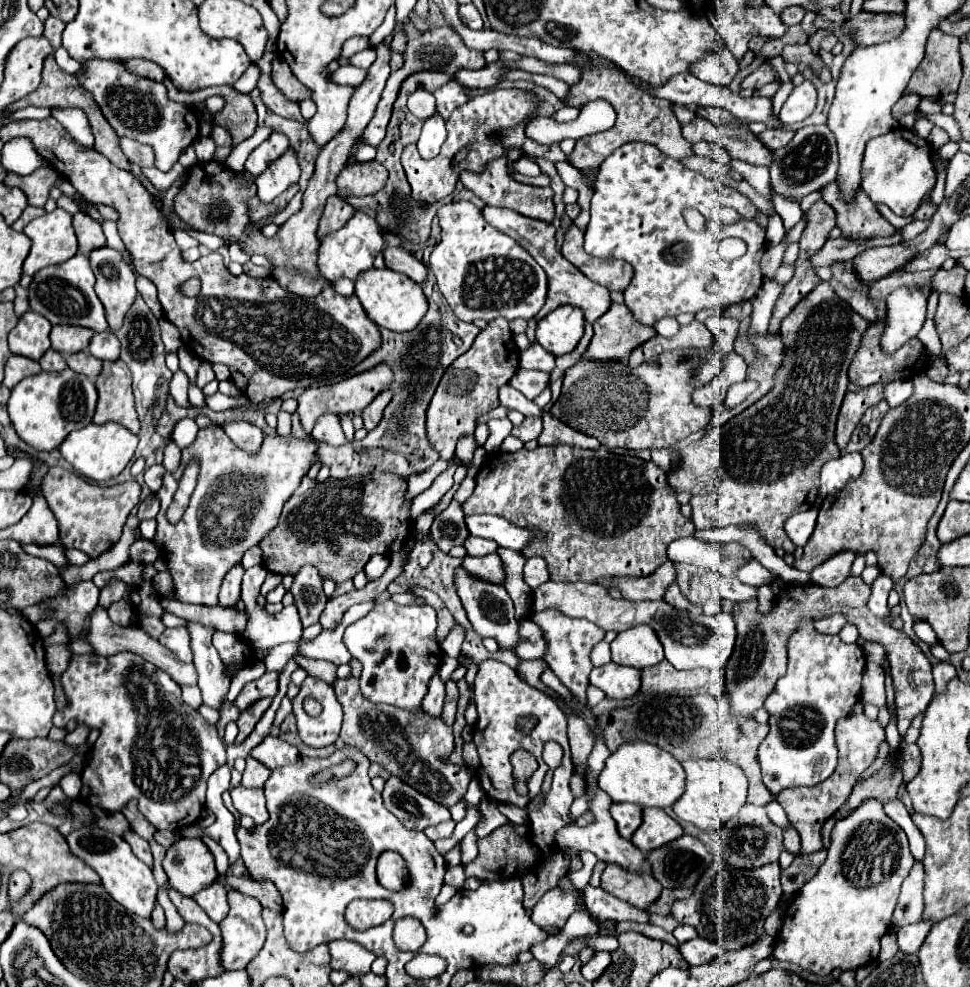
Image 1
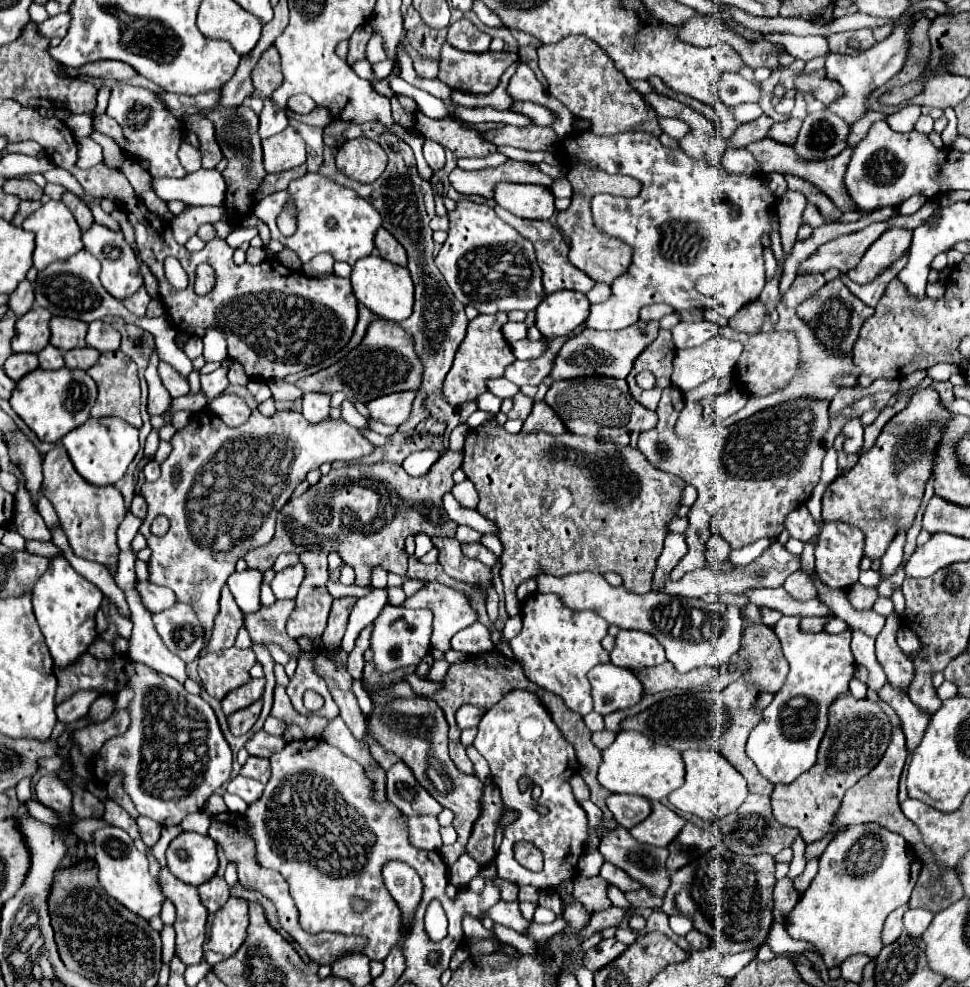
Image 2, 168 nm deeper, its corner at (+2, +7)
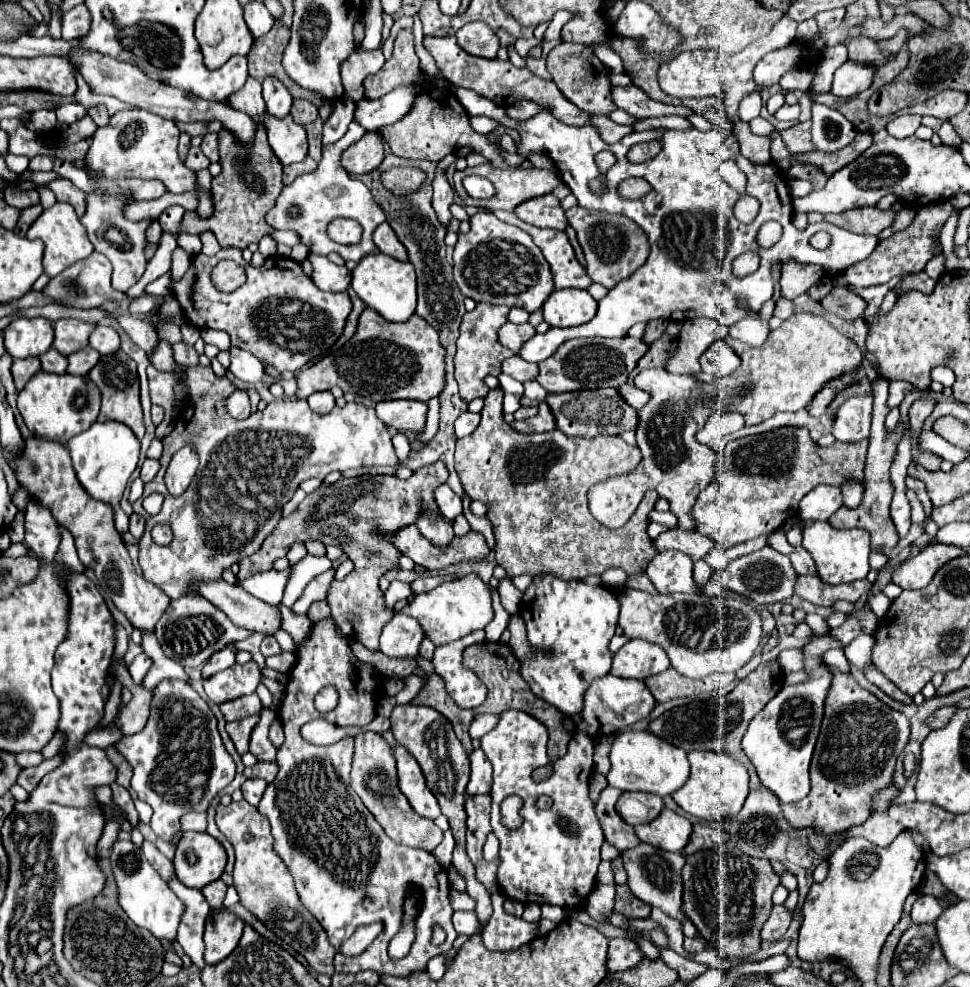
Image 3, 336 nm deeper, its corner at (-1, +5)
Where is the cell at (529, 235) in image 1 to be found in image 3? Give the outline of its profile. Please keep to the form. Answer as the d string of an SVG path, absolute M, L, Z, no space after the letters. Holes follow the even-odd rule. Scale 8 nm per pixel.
M494 210L494 216L498 216L506 224L522 228L524 232L528 232L532 236L534 244L542 250L544 258L550 264L556 288L588 288L592 284L586 270L578 264L578 260L574 256L574 248L568 242L566 232L552 230L552 228L534 228L534 226L522 222L514 212Z

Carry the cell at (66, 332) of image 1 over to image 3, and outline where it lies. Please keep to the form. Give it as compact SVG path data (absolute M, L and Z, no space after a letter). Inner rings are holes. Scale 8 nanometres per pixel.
M66 318L66 320L58 320L54 322L54 348L64 354L70 356L72 352L82 350L84 346L88 346L88 336L92 334L94 326L76 318Z

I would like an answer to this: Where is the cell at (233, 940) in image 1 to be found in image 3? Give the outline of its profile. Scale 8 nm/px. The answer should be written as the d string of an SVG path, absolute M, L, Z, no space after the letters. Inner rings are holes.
M216 910L210 914L204 932L204 962L218 964L224 960L240 942L244 922L226 910Z

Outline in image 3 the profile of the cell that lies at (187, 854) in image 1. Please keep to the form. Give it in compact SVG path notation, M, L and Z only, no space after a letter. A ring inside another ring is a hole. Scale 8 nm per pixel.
M184 832L174 856L174 868L182 884L202 888L218 880L226 866L224 846L206 832Z

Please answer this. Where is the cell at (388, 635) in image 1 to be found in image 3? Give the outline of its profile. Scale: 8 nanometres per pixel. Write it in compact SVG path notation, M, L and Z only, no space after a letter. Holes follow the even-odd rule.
M394 614L394 618L382 628L380 652L392 658L414 658L424 638L424 630L412 616Z

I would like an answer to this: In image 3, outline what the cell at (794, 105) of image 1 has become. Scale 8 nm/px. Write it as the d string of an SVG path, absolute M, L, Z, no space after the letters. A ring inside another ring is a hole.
M784 104L776 114L774 114L778 120L790 120L790 122L798 122L798 116L800 116L800 106L794 104L794 106L788 106Z

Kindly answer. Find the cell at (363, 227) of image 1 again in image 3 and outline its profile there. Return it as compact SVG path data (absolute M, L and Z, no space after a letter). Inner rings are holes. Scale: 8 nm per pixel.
M352 122L348 126L348 132L338 142L324 146L318 168L310 174L298 176L292 184L284 186L282 194L276 200L276 206L266 214L266 222L270 222L270 226L274 226L276 230L296 230L302 238L302 244L306 244L310 248L310 252L316 252L316 254L338 252L344 260L354 260L354 262L360 262L364 256L372 254L376 250L376 244L372 242L372 232L386 220L386 216L384 216L382 208L374 202L370 190L360 180L352 178L340 164L340 154L350 144L360 140L364 136L364 132L366 130L362 126ZM290 208L298 208L298 216L290 216ZM334 218L352 218L352 220L360 222L364 228L362 242L356 246L342 246L342 244L332 242L326 234L326 228Z

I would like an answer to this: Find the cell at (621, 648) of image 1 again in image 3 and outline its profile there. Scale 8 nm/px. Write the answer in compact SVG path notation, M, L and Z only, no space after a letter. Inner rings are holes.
M630 640L614 654L610 674L618 678L644 680L668 668L670 660L666 658L666 652L658 644L646 640Z

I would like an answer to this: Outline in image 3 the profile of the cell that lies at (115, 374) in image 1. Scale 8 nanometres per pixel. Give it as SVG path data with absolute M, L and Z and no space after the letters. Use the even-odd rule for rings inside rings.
M122 350L102 356L98 364L90 370L90 380L100 388L102 394L102 408L98 420L116 420L126 424L138 440L144 436L144 422L142 422L142 406L140 406L140 388L138 388L138 372L136 372L136 362L128 358Z

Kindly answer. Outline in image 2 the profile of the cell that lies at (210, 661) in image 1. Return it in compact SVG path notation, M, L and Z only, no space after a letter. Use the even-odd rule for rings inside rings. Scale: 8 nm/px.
M209 410L197 412L187 428L175 432L171 446L169 458L161 464L159 480L141 486L149 512L139 532L147 538L153 518L159 514L171 520L165 536L147 538L153 550L149 580L171 588L179 602L195 608L207 640L211 638L213 620L219 612L219 594L227 576L235 572L239 558L273 538L277 512L305 480L307 472L323 462L351 462L373 452L373 444L341 418L309 424L299 412L277 412L273 418L265 418L257 410L237 428L227 428Z

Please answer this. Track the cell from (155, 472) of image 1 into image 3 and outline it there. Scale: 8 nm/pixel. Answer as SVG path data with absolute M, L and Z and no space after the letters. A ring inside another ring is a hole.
M146 458L146 460L144 460L144 464L142 464L142 474L140 474L140 478L142 478L144 482L150 482L150 480L152 480L152 478L158 474L158 470L160 470L158 460Z

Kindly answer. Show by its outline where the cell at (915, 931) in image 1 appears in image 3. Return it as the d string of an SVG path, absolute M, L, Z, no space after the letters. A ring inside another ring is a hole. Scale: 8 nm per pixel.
M920 896L914 906L912 906L912 922L914 924L930 924L930 922L936 922L938 916L942 914L944 906L936 900L936 898L930 898L930 896Z

